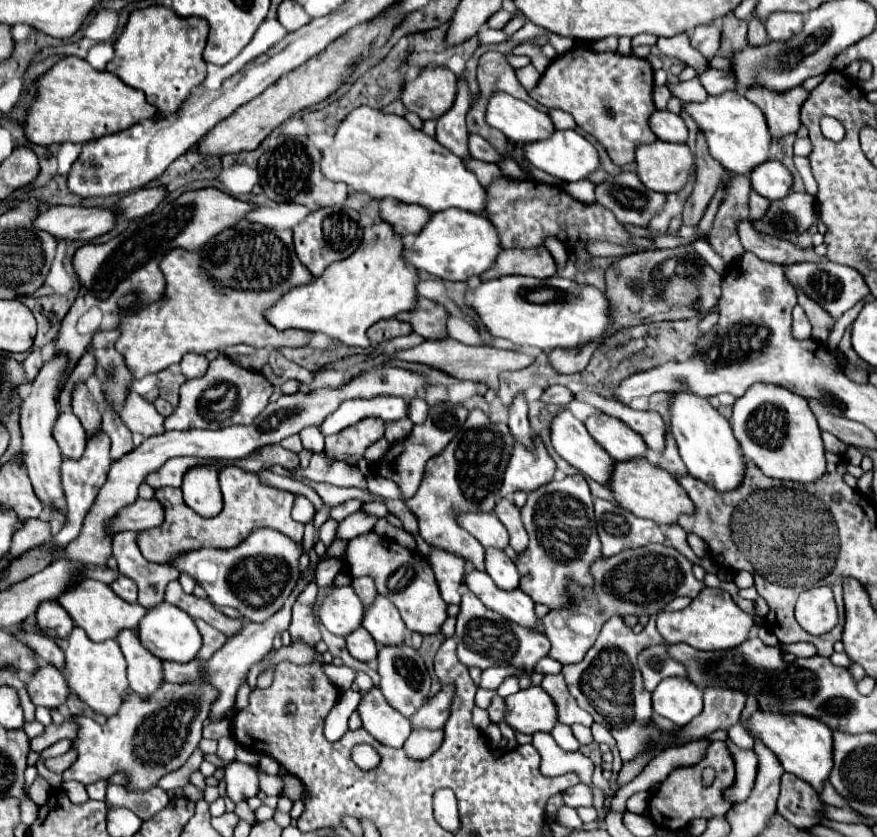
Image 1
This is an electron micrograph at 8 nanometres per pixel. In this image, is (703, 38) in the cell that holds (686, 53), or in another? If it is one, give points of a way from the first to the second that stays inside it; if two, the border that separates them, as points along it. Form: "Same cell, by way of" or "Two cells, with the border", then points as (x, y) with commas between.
Two cells, with the border (690, 38), (692, 47), (695, 50), (698, 50), (708, 60)

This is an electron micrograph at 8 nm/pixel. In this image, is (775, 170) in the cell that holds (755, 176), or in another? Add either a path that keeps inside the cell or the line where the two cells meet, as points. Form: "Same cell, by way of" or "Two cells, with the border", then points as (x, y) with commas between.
Same cell, by way of (765, 169)

